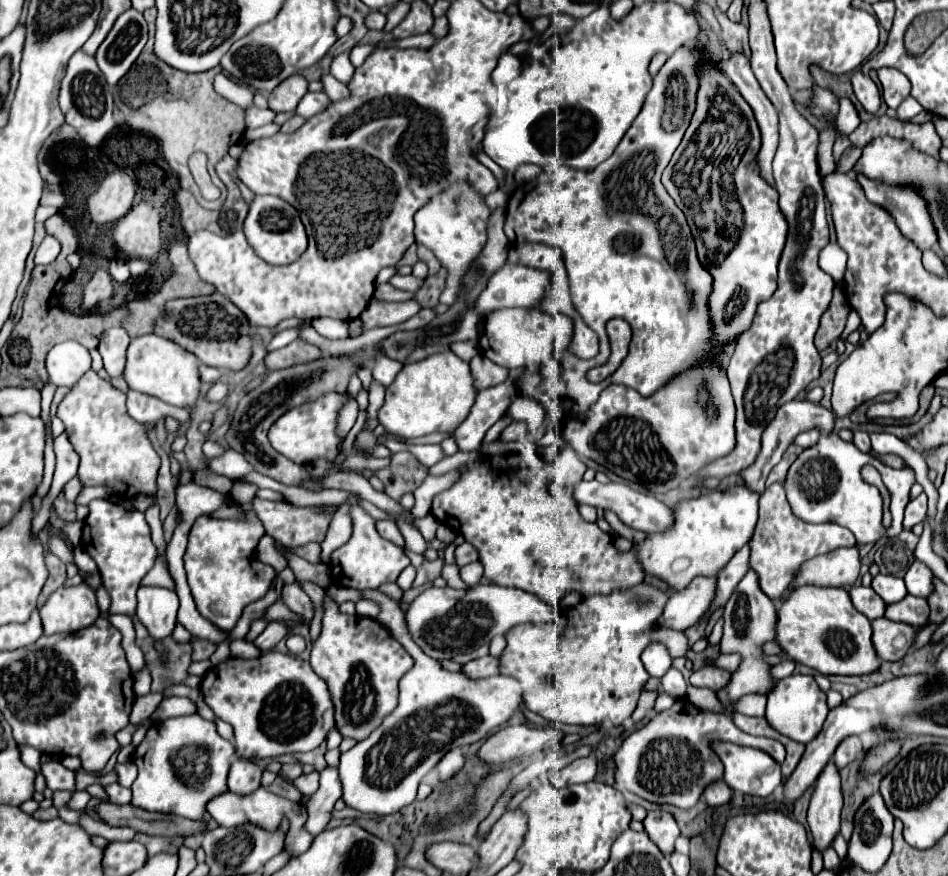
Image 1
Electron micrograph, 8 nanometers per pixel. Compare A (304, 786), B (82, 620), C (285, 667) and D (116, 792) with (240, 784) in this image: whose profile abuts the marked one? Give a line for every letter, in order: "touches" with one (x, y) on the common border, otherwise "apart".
A: apart
B: apart
C: touches (242, 757)
D: apart

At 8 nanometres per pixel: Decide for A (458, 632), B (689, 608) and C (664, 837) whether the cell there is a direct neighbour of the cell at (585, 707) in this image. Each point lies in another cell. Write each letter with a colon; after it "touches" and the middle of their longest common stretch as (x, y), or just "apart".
A: touches (513, 626)
B: touches (661, 614)
C: apart

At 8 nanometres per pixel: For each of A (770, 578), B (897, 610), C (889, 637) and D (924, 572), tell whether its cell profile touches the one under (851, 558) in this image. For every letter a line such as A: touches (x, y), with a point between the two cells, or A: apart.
A: touches (818, 555)
B: apart
C: apart
D: apart

